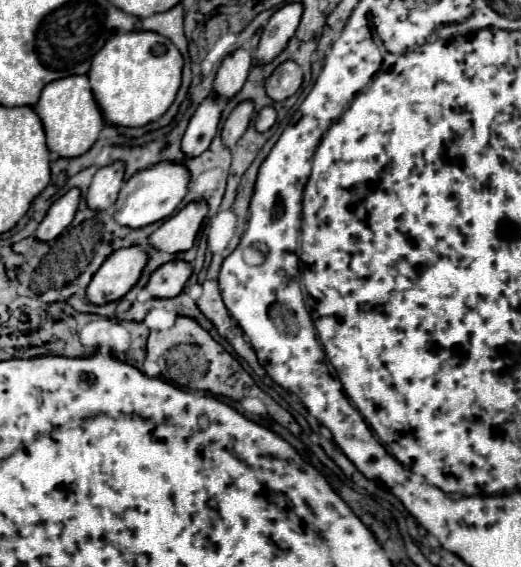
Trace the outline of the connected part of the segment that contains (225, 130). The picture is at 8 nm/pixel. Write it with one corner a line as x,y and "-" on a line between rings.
244,101
240,103
232,113
230,117
226,119
224,127
222,127
222,145
224,147
234,147
238,143
238,139
244,135
246,127
250,125
250,119
252,119
252,113
254,113
254,107
250,105
250,101

